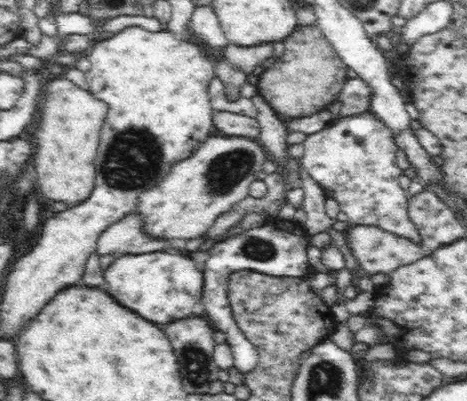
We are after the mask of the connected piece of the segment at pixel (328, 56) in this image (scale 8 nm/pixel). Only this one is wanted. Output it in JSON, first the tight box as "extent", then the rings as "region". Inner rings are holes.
{"extent":[257,25,348,118],"region":[[[313,25],[297,28],[283,41],[284,53],[258,76],[257,92],[265,96],[275,112],[285,116],[299,118],[324,110],[343,94],[344,84],[348,82],[345,77],[347,65],[343,64],[327,37]]]}

